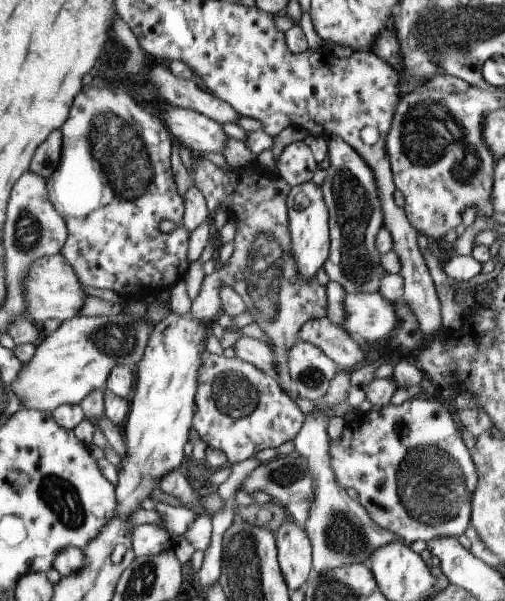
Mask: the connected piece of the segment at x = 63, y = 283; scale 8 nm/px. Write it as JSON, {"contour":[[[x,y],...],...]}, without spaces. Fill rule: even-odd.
{"contour":[[[54,254],[31,261],[21,281],[27,319],[40,326],[45,319],[69,320],[78,315],[84,301],[81,283],[62,255]]]}

